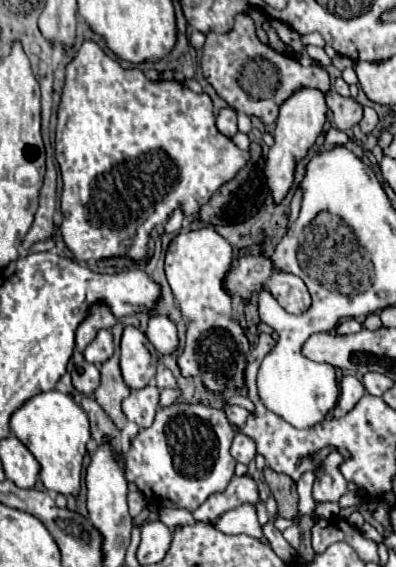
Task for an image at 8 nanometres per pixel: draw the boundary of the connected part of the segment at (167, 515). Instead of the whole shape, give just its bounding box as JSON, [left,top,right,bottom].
[157,509,193,527]

